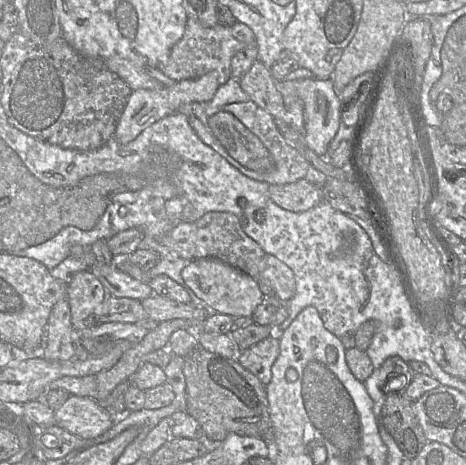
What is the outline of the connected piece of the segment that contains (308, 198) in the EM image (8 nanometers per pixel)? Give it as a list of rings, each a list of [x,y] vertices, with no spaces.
[[[305,178],[269,185],[268,195],[279,207],[292,212],[309,210],[323,201],[322,186],[316,186]]]

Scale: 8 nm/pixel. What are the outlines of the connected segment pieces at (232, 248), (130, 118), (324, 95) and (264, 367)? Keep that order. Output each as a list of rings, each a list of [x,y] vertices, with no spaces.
[[[211,211],[194,222],[180,223],[163,235],[160,242],[189,261],[217,258],[251,276],[264,296],[275,295],[269,283],[262,278],[266,252],[242,230],[238,217],[230,212]]]
[[[210,71],[198,78],[176,81],[173,85],[165,86],[160,90],[133,90],[119,118],[114,137],[120,143],[127,144],[149,125],[176,112],[181,105],[192,102],[209,102],[219,87],[217,78],[217,72]]]
[[[330,79],[281,80],[276,82],[281,94],[297,94],[304,103],[304,129],[307,146],[319,156],[326,156],[328,146],[335,136],[340,121],[340,100]]]
[[[272,334],[250,348],[242,350],[237,357],[237,361],[266,386],[271,381],[272,365],[279,353],[278,335]]]

